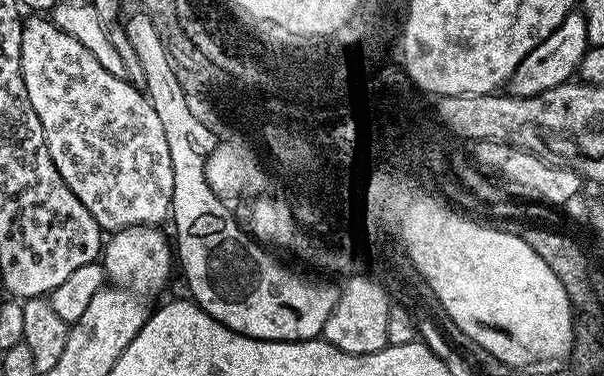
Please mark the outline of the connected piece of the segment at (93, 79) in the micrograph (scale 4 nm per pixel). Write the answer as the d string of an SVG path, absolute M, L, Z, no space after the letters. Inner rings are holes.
M30 16L23 21L20 64L28 100L44 124L44 136L52 164L64 176L64 184L76 192L80 204L92 212L103 231L113 232L129 226L158 226L169 219L174 204L174 169L168 156L164 124L156 116L150 99L139 87L108 72L92 52L62 31L46 16Z

